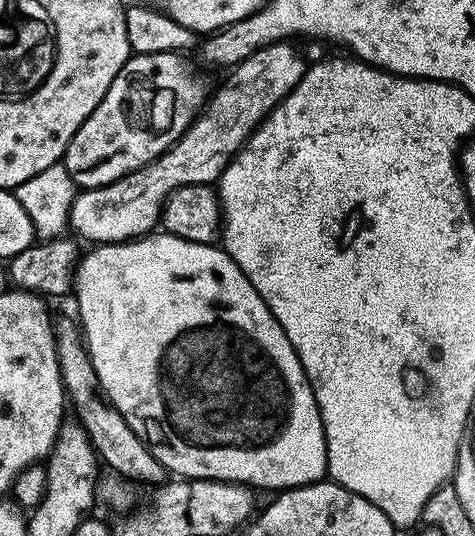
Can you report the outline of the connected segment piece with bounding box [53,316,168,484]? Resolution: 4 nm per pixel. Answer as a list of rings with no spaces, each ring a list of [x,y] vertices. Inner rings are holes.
[[[64,316],[57,317],[53,323],[53,332],[56,340],[56,356],[59,358],[60,376],[63,378],[65,393],[68,395],[71,407],[77,414],[77,423],[83,425],[88,440],[97,452],[99,459],[111,467],[113,473],[132,482],[154,482],[160,484],[167,477],[167,469],[154,458],[137,435],[130,430],[129,424],[115,407],[108,404],[101,396],[97,382],[97,374],[92,360],[88,356],[87,345],[77,321]]]

